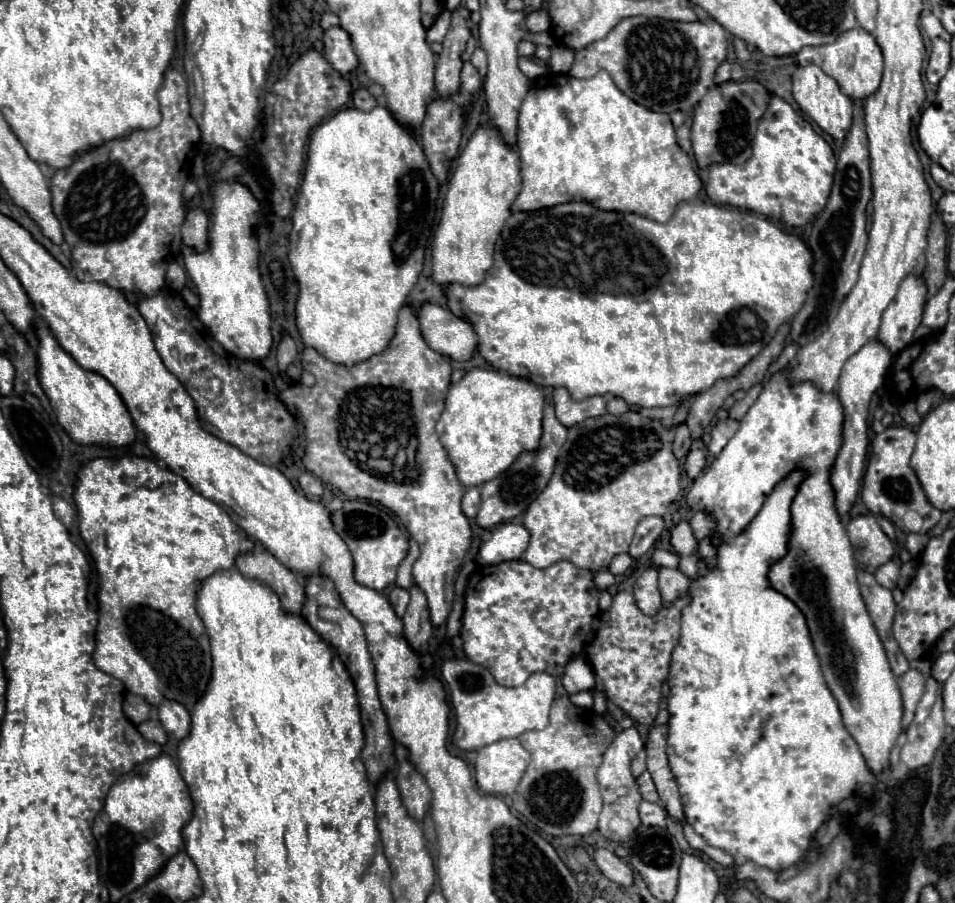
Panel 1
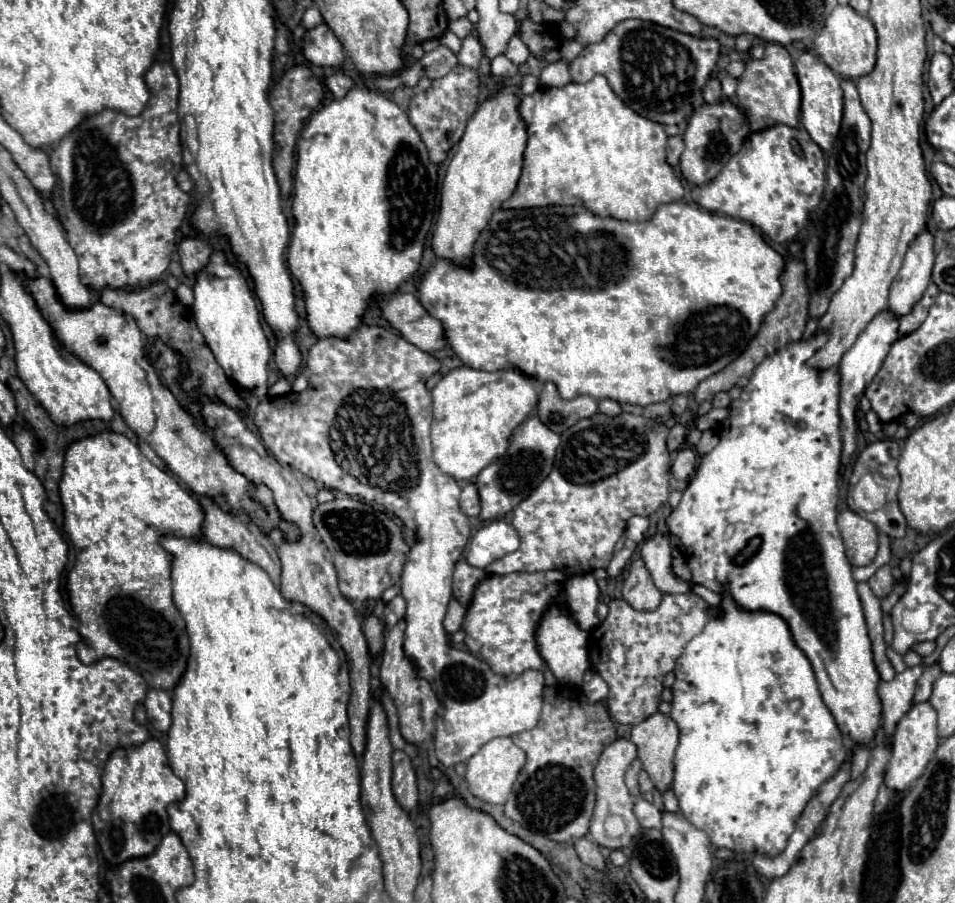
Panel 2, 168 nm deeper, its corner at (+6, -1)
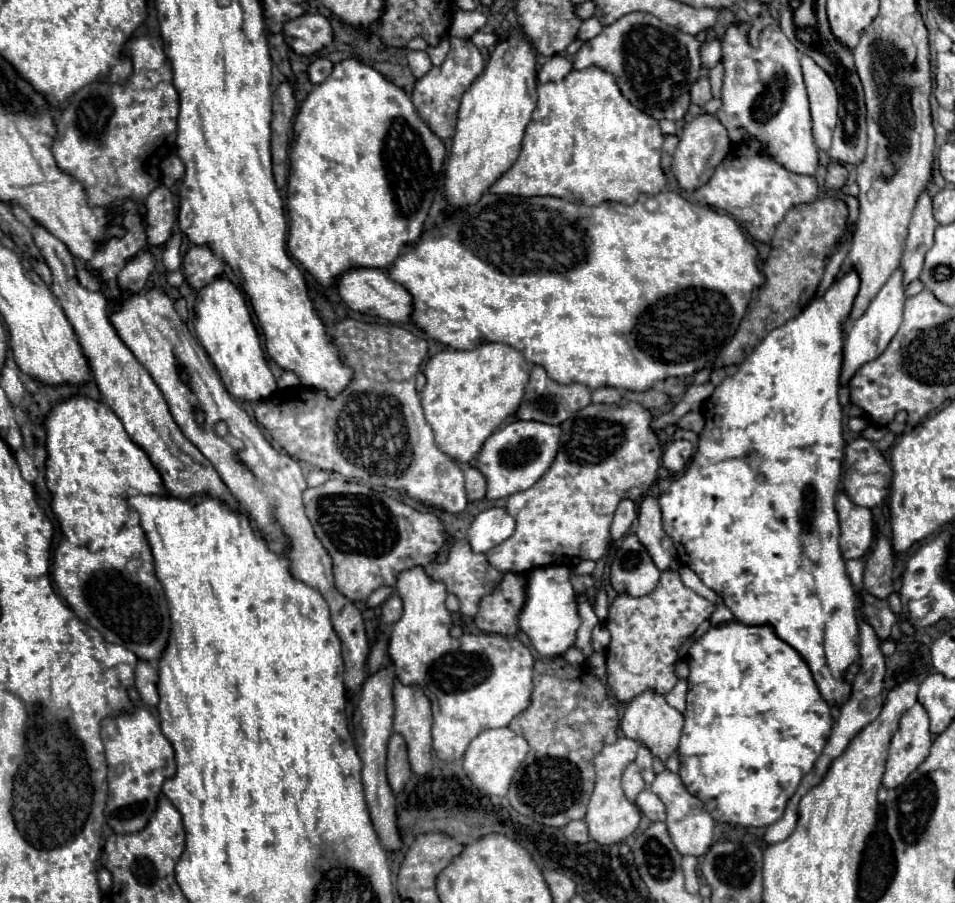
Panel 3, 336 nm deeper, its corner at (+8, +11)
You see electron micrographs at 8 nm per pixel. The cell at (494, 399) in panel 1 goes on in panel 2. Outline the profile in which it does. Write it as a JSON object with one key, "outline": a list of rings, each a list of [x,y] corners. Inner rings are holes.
{"outline":[[[456,367],[432,389],[432,447],[436,465],[458,481],[472,481],[486,465],[508,449],[510,433],[528,417],[538,403],[533,378],[522,371],[478,371]]]}

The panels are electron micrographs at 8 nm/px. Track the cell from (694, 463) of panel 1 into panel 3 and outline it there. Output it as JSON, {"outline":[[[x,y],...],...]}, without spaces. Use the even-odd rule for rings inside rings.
{"outline":[[[678,439],[678,441],[674,441],[666,447],[666,451],[662,455],[662,463],[668,471],[682,473],[690,455],[692,455],[692,443],[684,441],[684,439]]]}

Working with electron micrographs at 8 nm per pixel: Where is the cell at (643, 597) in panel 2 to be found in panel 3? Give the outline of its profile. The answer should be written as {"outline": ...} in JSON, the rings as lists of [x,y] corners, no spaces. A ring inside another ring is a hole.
{"outline":[[[628,533],[614,551],[610,565],[610,583],[618,593],[642,597],[654,591],[660,571],[652,563],[646,547],[634,533]]]}

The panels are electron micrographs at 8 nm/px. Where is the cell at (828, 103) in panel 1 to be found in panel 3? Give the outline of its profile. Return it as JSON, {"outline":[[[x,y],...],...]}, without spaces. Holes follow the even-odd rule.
{"outline":[[[808,55],[802,57],[802,73],[808,89],[808,99],[810,99],[814,141],[822,151],[828,151],[832,141],[832,129],[836,127],[836,121],[838,121],[836,87],[828,77],[828,73]]]}

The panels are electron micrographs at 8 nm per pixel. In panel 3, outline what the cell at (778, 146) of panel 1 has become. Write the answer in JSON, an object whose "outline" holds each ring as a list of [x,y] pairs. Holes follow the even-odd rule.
{"outline":[[[758,139],[734,143],[724,161],[716,167],[712,179],[692,191],[700,205],[724,209],[728,215],[738,219],[756,241],[768,243],[776,231],[776,225],[784,219],[786,211],[796,205],[812,203],[818,197],[818,183],[812,175],[798,175],[774,161]]]}

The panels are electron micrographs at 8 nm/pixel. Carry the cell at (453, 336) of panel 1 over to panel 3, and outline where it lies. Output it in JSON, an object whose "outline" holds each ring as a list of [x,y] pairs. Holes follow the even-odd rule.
{"outline":[[[350,269],[338,279],[338,293],[346,301],[346,305],[354,311],[376,315],[398,325],[412,323],[412,313],[414,313],[412,295],[408,293],[406,287],[392,281],[388,271],[384,269]]]}

